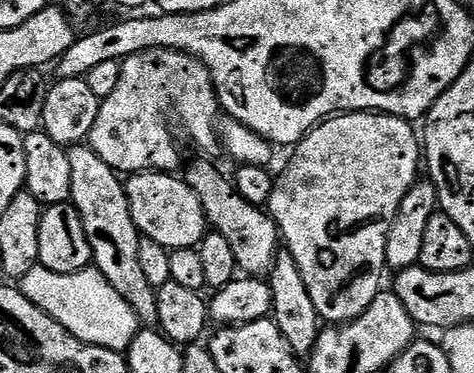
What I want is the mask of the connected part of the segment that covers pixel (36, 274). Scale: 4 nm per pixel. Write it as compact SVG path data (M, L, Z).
M37 266L29 269L29 273L18 280L17 286L26 299L37 305L37 309L53 317L57 325L73 333L73 337L83 343L123 353L141 329L139 318L135 316L125 297L121 297L121 293L117 293L117 289L109 285L100 271L88 269L77 273L53 273Z

